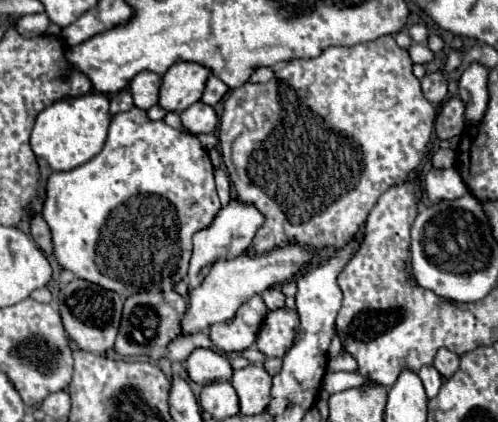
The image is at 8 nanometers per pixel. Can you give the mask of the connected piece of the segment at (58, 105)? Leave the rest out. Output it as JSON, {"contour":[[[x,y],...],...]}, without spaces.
{"contour":[[[88,93],[76,99],[62,99],[48,105],[44,111],[38,113],[30,145],[38,159],[48,161],[54,171],[70,171],[94,155],[98,155],[104,147],[108,125],[110,125],[110,111],[108,111],[108,97],[104,93]]]}

